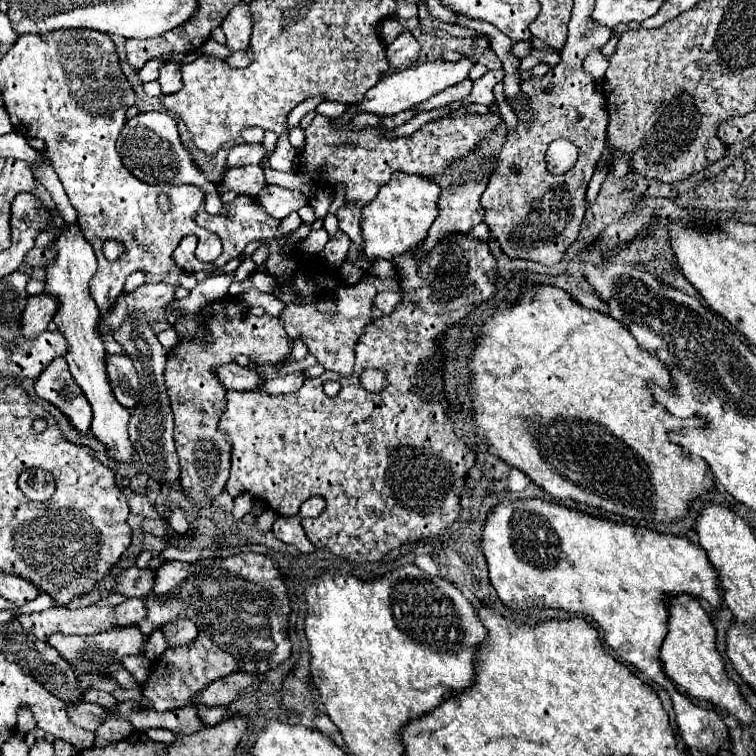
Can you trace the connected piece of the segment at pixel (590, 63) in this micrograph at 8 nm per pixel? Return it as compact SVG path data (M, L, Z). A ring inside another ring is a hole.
M600 51L590 53L590 55L586 57L586 61L584 61L584 69L586 69L596 81L602 81L602 79L604 79L604 73L606 73L606 69L608 69L608 59L606 59Z

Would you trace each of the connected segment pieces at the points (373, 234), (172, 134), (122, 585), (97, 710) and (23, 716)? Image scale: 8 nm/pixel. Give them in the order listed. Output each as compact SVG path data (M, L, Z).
M396 173L378 195L362 207L362 237L364 237L364 257L376 261L378 257L392 261L392 257L402 255L404 251L414 249L420 241L426 239L430 225L438 215L438 197L440 187L432 179L420 175Z
M148 111L138 113L134 119L128 119L118 141L116 141L118 155L124 163L124 167L140 181L148 185L184 185L192 183L200 187L200 179L206 179L200 169L194 165L192 157L184 151L176 121L168 113L160 111Z
M134 565L134 567L122 569L114 577L112 591L124 597L144 597L152 591L152 579L154 579L152 569L140 569Z
M72 703L72 705L68 705L66 711L68 711L68 717L72 719L74 725L88 729L88 731L96 731L98 725L102 723L100 715L104 709L96 703Z
M20 707L20 711L18 711L18 723L16 723L18 733L26 735L26 733L32 731L34 727L36 727L36 719L34 719L32 711L30 711L28 707Z

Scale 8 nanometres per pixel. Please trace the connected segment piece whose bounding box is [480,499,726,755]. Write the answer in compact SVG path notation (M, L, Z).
M518 499L500 501L488 515L482 531L482 553L488 561L490 581L502 599L502 603L514 611L526 607L554 607L566 609L576 615L592 617L604 631L604 643L626 663L634 665L648 679L662 685L672 697L676 713L676 725L686 745L698 748L701 753L712 754L720 749L720 742L726 740L726 725L716 711L702 709L684 697L674 683L666 677L660 663L660 645L668 633L668 611L664 597L676 593L690 593L704 597L710 607L718 607L722 601L722 589L716 579L716 569L710 565L706 551L700 545L692 545L682 535L660 533L656 529L614 523L608 517L596 517L570 509L560 503L544 499Z

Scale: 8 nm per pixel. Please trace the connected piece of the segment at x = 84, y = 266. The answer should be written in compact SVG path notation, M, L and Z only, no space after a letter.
M66 225L64 231L60 231L50 243L48 249L56 251L56 259L48 263L46 269L46 293L56 297L58 311L54 315L54 323L60 327L60 331L68 339L68 355L64 357L74 381L84 391L86 399L92 405L92 433L108 447L108 453L116 461L130 461L132 459L132 443L128 439L128 417L130 411L122 407L116 397L112 395L112 389L108 385L106 377L106 365L104 365L104 345L100 339L100 333L96 329L96 323L100 319L100 311L88 291L88 281L96 273L96 255L92 251L92 245L86 241L78 225Z

